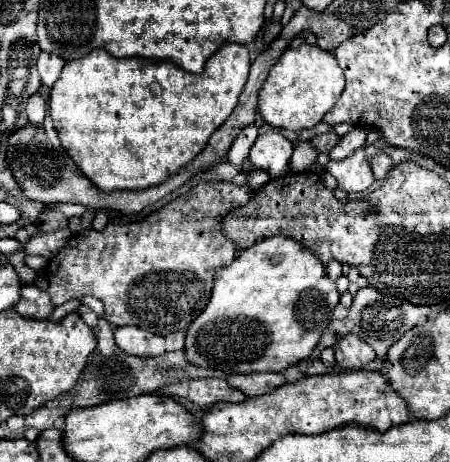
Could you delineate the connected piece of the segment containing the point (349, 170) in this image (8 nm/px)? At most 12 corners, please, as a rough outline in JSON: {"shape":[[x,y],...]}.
{"shape":[[364,147],[326,171],[346,193],[366,191],[374,183]]}

